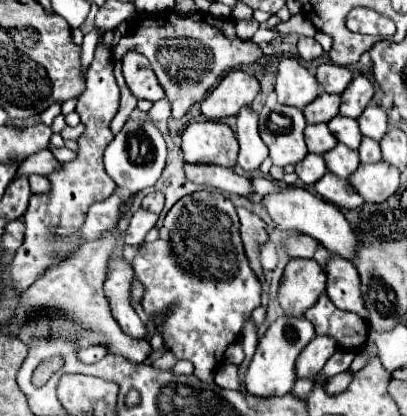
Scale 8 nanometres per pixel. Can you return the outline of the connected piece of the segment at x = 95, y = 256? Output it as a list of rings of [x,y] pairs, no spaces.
[[[115,230],[103,234],[103,238],[99,242],[85,244],[83,248],[79,248],[79,252],[73,258],[67,258],[65,262],[59,262],[59,264],[47,268],[47,272],[43,272],[21,294],[21,304],[25,310],[52,307],[67,311],[77,323],[87,324],[87,328],[91,328],[93,332],[101,332],[109,354],[123,356],[125,360],[129,360],[133,364],[141,364],[147,358],[147,354],[151,354],[149,342],[143,338],[131,338],[129,334],[125,334],[119,328],[119,324],[113,320],[113,316],[109,312],[109,304],[103,296],[103,278],[105,278],[107,262],[111,258],[113,248],[115,248]]]

